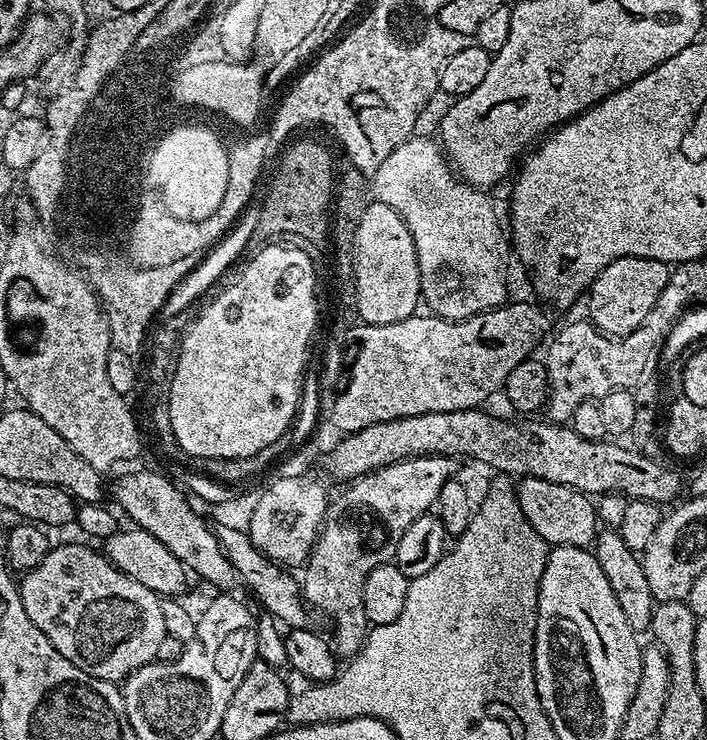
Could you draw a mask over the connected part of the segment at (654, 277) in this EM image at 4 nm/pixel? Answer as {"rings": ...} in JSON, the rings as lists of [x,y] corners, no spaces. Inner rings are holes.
{"rings":[[[623,256],[610,262],[610,266],[606,266],[598,278],[594,278],[586,293],[587,319],[597,332],[609,338],[619,338],[638,330],[646,314],[650,314],[654,302],[658,302],[658,294],[662,294],[662,289],[666,287],[669,271],[669,265],[661,260],[641,256]]]}

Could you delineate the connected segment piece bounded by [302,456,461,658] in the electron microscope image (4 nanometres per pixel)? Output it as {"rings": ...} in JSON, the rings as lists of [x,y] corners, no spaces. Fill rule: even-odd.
{"rings":[[[415,456],[399,460],[390,466],[376,468],[359,480],[351,481],[345,487],[348,489],[337,500],[335,497],[329,503],[324,523],[320,525],[320,532],[316,536],[316,543],[312,545],[312,553],[302,568],[302,595],[315,611],[317,608],[332,623],[330,643],[337,657],[355,656],[370,631],[366,610],[362,606],[362,586],[366,582],[366,574],[395,557],[398,538],[402,538],[406,526],[410,526],[414,518],[425,515],[435,505],[439,490],[446,481],[457,475],[460,464],[461,461],[454,456]]]}

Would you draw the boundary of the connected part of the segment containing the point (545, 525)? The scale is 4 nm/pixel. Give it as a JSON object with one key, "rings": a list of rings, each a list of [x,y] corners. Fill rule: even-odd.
{"rings":[[[533,476],[521,479],[518,487],[520,509],[530,526],[549,546],[565,544],[575,548],[588,548],[596,539],[598,517],[595,503],[585,493]]]}

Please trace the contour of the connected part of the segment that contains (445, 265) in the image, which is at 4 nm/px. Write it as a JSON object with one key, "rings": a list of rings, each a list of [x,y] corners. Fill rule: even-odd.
{"rings":[[[421,134],[413,135],[406,142],[402,142],[394,150],[394,154],[390,154],[390,158],[386,158],[386,162],[382,162],[382,166],[378,166],[378,174],[375,181],[371,185],[371,195],[375,197],[379,203],[390,206],[397,212],[406,222],[406,226],[410,230],[410,234],[414,238],[414,250],[418,258],[418,266],[420,267],[420,290],[422,293],[423,303],[428,304],[427,311],[442,317],[444,320],[465,320],[468,316],[476,316],[480,312],[489,312],[492,308],[502,308],[509,303],[508,288],[504,285],[504,248],[506,252],[506,232],[500,229],[500,220],[496,217],[496,208],[492,205],[492,200],[488,197],[487,191],[473,188],[472,185],[464,183],[459,179],[454,171],[451,163],[446,159],[441,145],[435,139],[427,140]]]}

